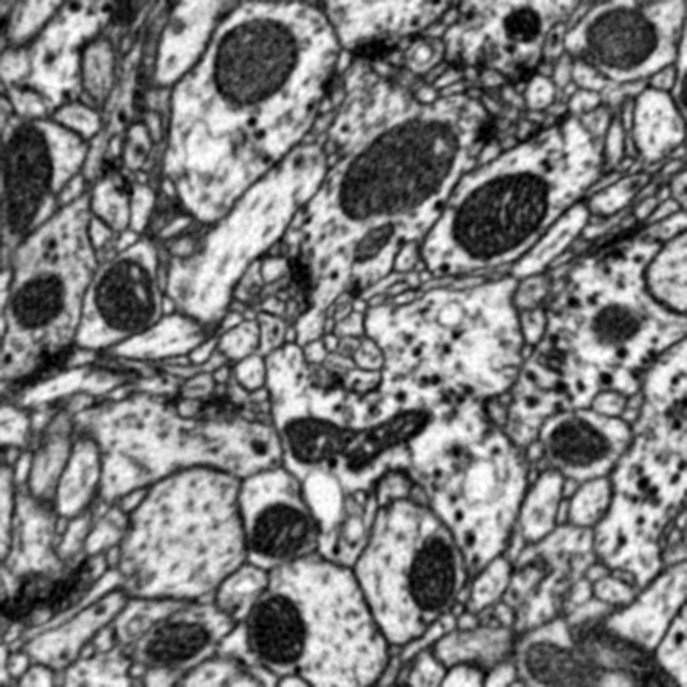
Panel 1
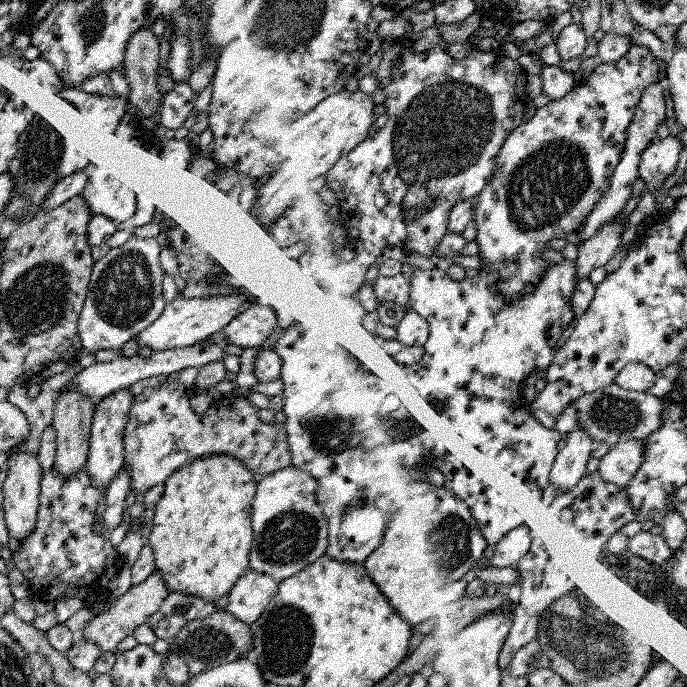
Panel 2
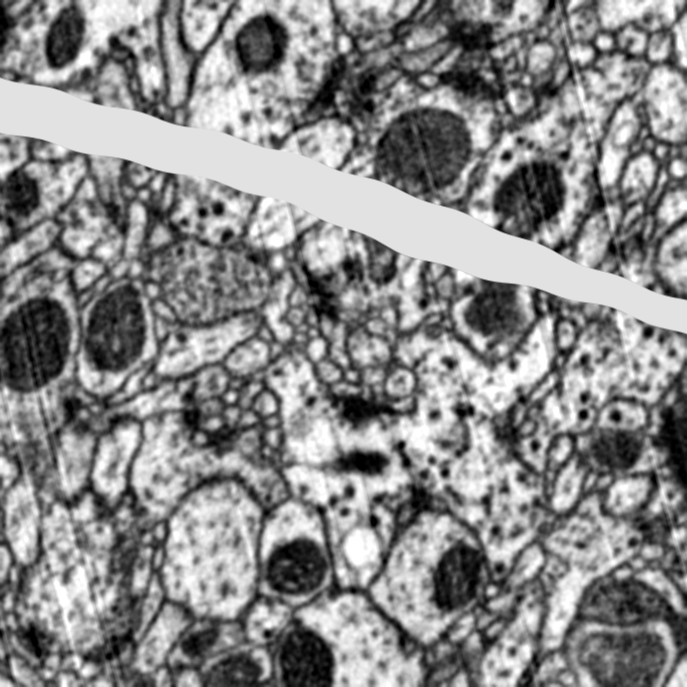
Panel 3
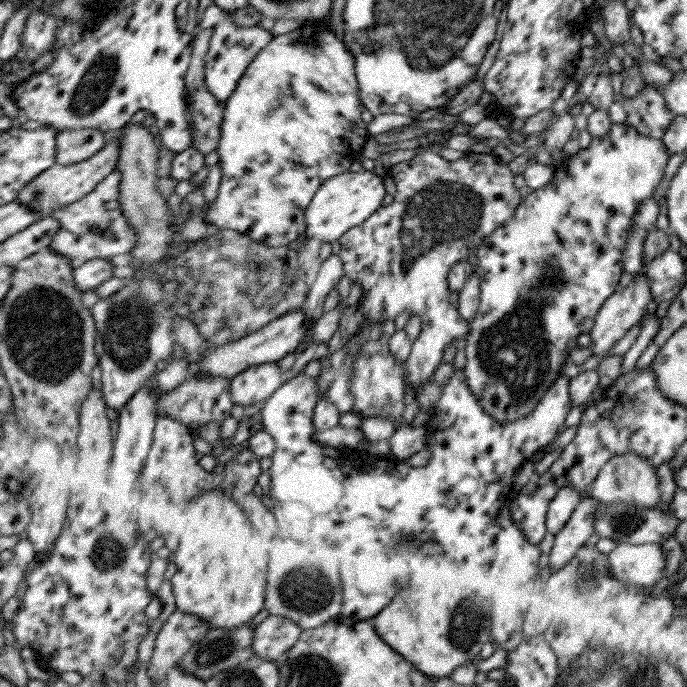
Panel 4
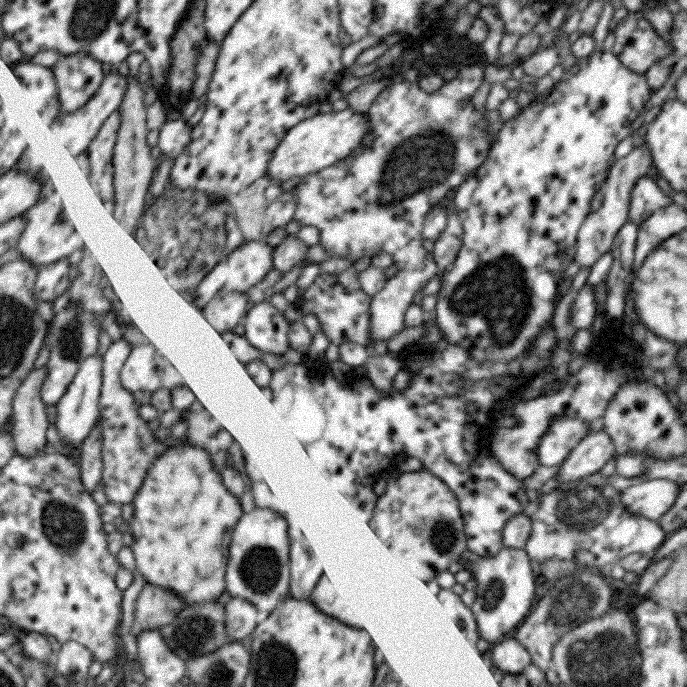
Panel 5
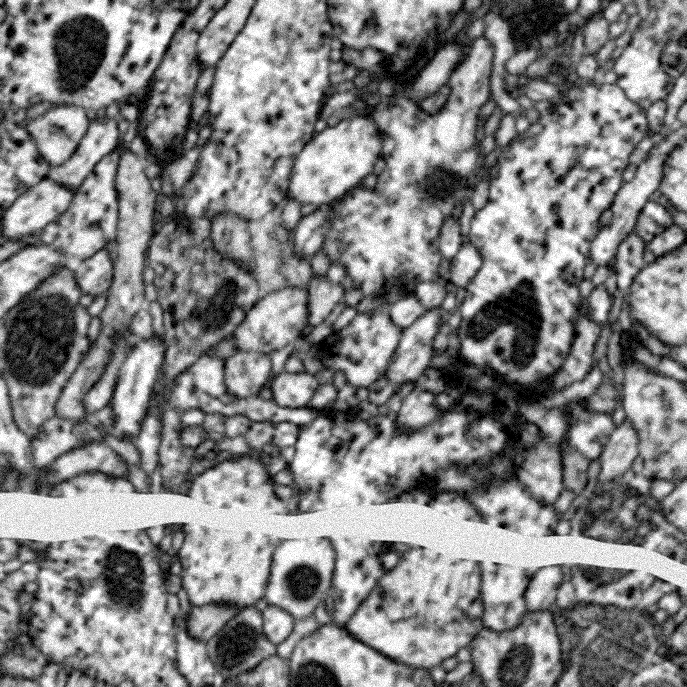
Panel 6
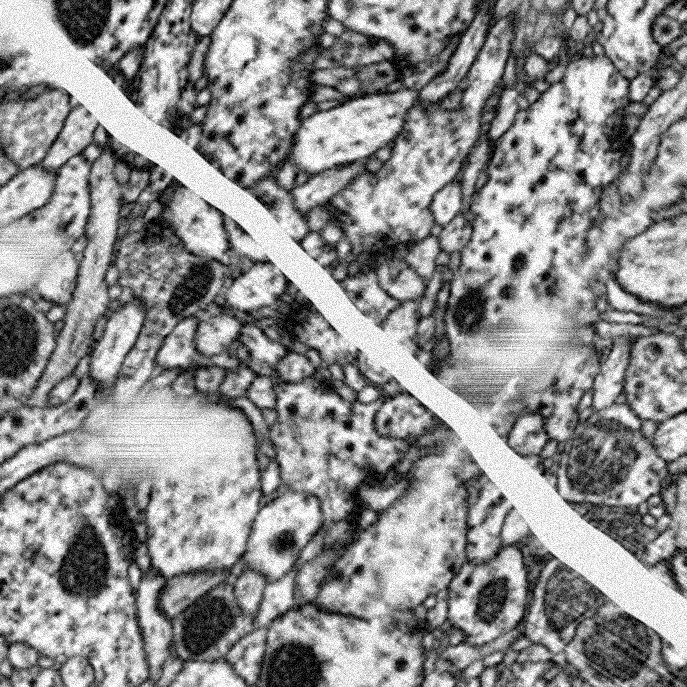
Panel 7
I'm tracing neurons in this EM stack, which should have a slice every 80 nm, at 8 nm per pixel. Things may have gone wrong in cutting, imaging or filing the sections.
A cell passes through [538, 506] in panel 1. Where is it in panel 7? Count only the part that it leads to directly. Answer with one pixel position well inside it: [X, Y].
[607, 386]

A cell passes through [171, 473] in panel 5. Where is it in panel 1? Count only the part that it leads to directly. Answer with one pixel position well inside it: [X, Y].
[185, 546]

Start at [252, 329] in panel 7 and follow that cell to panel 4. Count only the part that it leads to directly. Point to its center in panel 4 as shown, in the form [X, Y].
[357, 508]

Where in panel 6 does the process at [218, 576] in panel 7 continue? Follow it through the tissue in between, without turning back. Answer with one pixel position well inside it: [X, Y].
[206, 622]

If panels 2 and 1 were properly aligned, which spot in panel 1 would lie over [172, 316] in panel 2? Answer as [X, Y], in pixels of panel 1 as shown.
[167, 325]

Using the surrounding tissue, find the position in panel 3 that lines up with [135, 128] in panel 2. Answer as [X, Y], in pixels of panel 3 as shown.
[97, 195]

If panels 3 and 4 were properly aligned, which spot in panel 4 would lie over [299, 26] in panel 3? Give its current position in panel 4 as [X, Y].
[321, 93]

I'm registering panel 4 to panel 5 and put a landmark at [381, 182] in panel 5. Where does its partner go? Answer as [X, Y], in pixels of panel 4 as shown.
[409, 230]

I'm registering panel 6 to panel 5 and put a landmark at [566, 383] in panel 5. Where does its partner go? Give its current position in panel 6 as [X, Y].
[586, 388]

